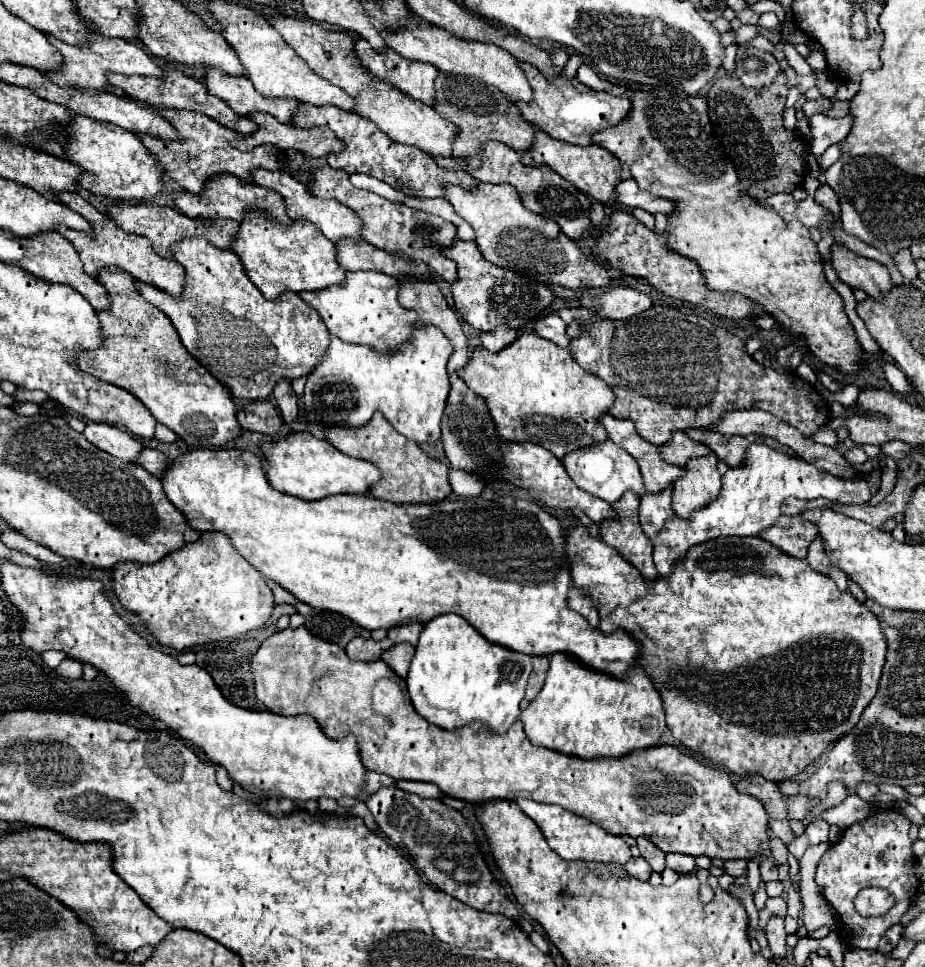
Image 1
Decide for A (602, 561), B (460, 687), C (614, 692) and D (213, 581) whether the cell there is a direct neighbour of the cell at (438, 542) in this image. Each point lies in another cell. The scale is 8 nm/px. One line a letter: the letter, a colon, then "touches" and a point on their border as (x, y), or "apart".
A: touches (626, 633)
B: touches (479, 632)
C: touches (593, 668)
D: touches (237, 550)

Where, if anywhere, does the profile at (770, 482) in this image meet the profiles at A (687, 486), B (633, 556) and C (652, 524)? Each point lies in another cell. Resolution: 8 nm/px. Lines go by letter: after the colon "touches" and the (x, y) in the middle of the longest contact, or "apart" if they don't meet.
A: touches (704, 504)
B: touches (653, 559)
C: touches (663, 527)

